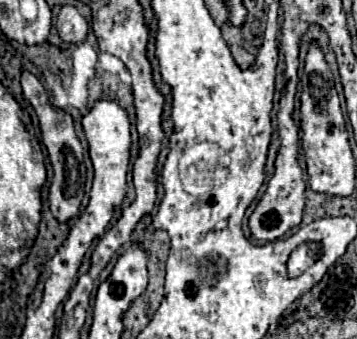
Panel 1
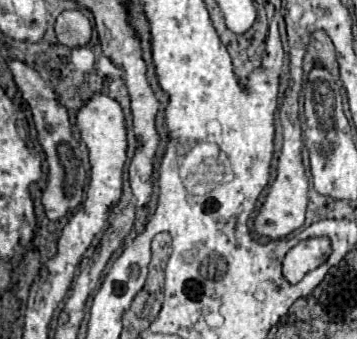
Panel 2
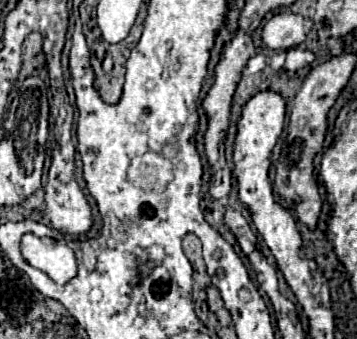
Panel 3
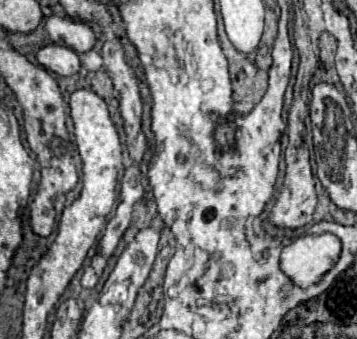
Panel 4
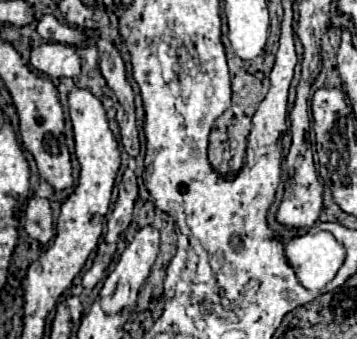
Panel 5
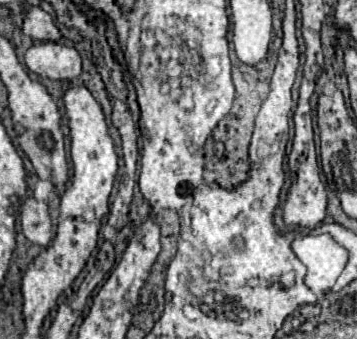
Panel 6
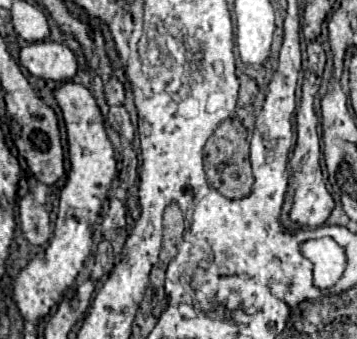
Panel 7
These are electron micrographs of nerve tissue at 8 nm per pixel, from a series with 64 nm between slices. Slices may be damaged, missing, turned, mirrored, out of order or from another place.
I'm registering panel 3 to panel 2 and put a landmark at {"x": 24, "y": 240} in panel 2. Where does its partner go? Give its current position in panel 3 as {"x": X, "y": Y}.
{"x": 332, "y": 240}

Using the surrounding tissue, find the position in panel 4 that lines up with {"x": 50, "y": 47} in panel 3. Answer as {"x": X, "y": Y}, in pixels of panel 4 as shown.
{"x": 306, "y": 47}

